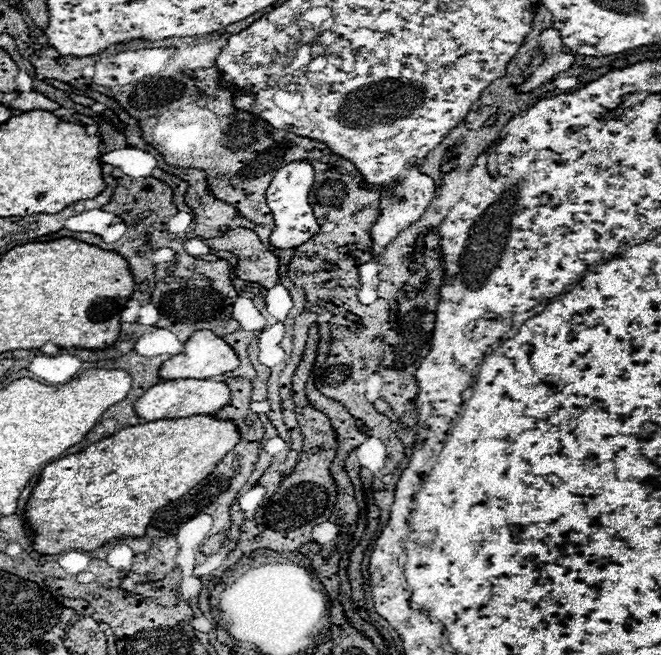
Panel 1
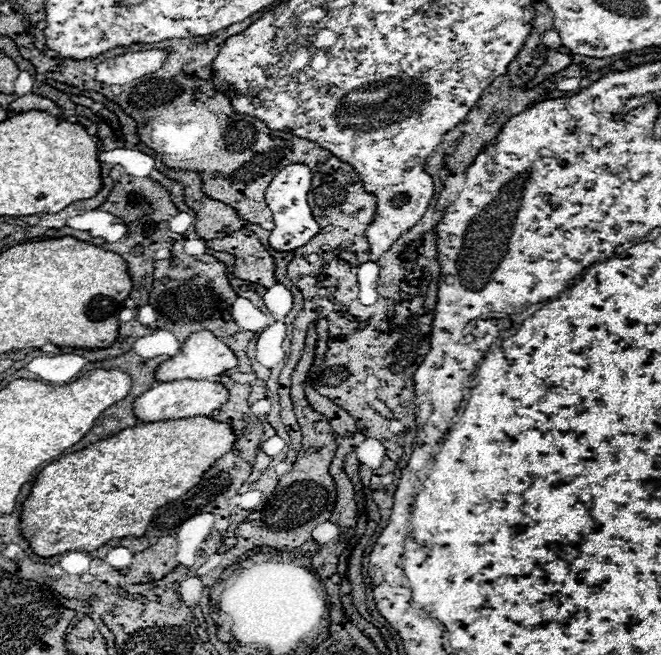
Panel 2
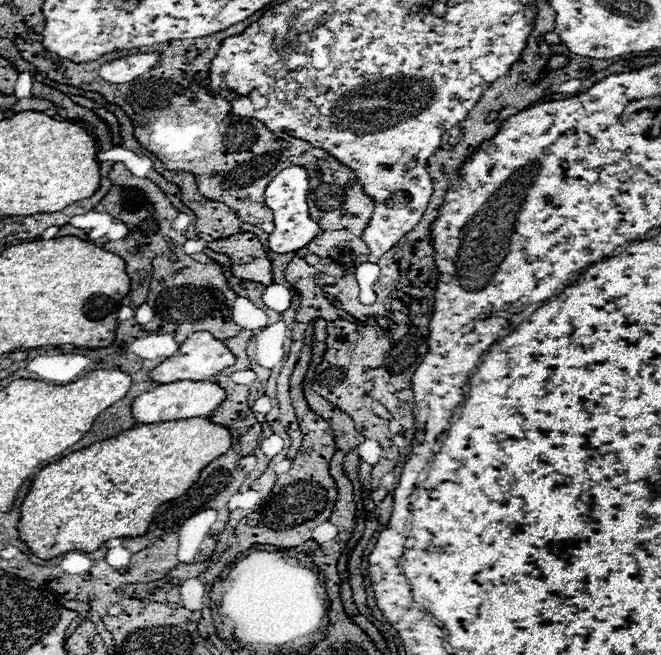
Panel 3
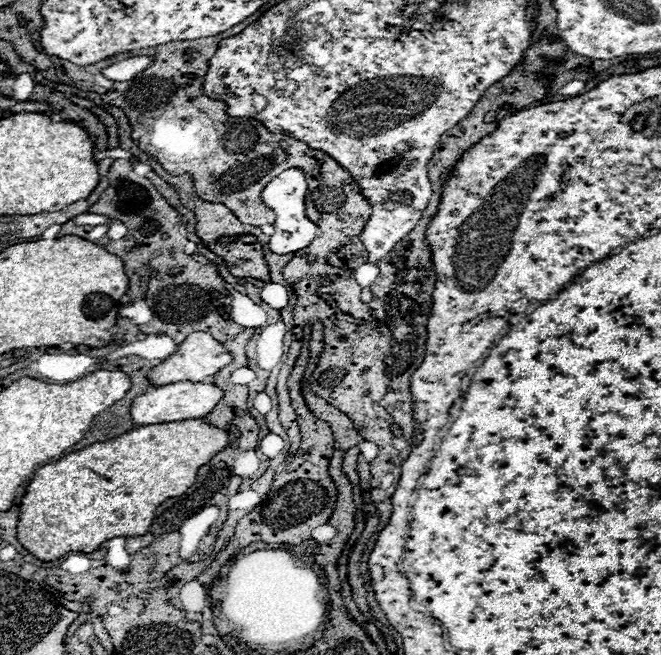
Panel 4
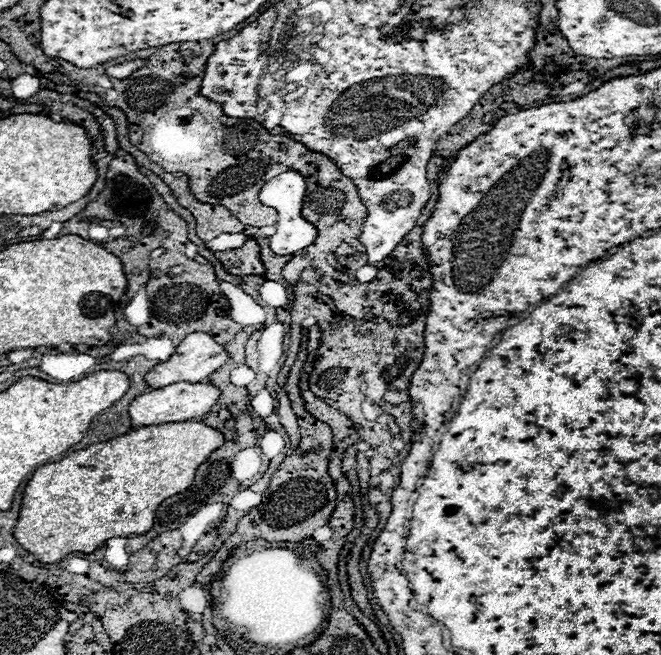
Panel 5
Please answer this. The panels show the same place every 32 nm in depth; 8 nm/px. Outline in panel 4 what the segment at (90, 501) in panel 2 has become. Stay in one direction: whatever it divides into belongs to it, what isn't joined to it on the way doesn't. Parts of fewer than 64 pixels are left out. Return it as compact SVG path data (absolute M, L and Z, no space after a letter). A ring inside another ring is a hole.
M190 418L180 422L136 426L118 438L96 442L80 452L72 452L54 464L42 466L34 474L20 506L20 520L16 526L18 542L36 558L50 562L68 552L94 552L110 538L142 536L154 520L154 510L164 500L184 494L196 480L196 470L208 464L212 456L226 446L226 430L208 424L204 418Z

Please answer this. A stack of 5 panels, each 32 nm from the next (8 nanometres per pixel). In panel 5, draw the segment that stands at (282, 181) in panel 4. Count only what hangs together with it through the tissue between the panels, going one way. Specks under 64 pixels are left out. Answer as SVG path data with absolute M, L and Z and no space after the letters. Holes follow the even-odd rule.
M288 170L282 172L280 176L272 178L270 182L264 184L262 192L260 192L260 202L264 202L264 206L276 208L278 212L278 220L276 220L276 234L270 236L270 250L274 254L296 254L298 250L310 246L314 242L314 238L318 236L316 226L312 226L304 216L302 216L302 202L304 202L304 194L306 194L306 182L304 176Z

